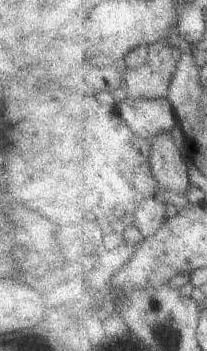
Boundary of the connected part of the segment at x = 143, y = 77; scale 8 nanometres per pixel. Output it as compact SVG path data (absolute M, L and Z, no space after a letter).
M167 41L155 42L150 48L151 60L148 64L140 68L129 66L124 70L126 88L122 92L128 92L128 95L123 95L125 98L167 98L178 60L184 53Z

